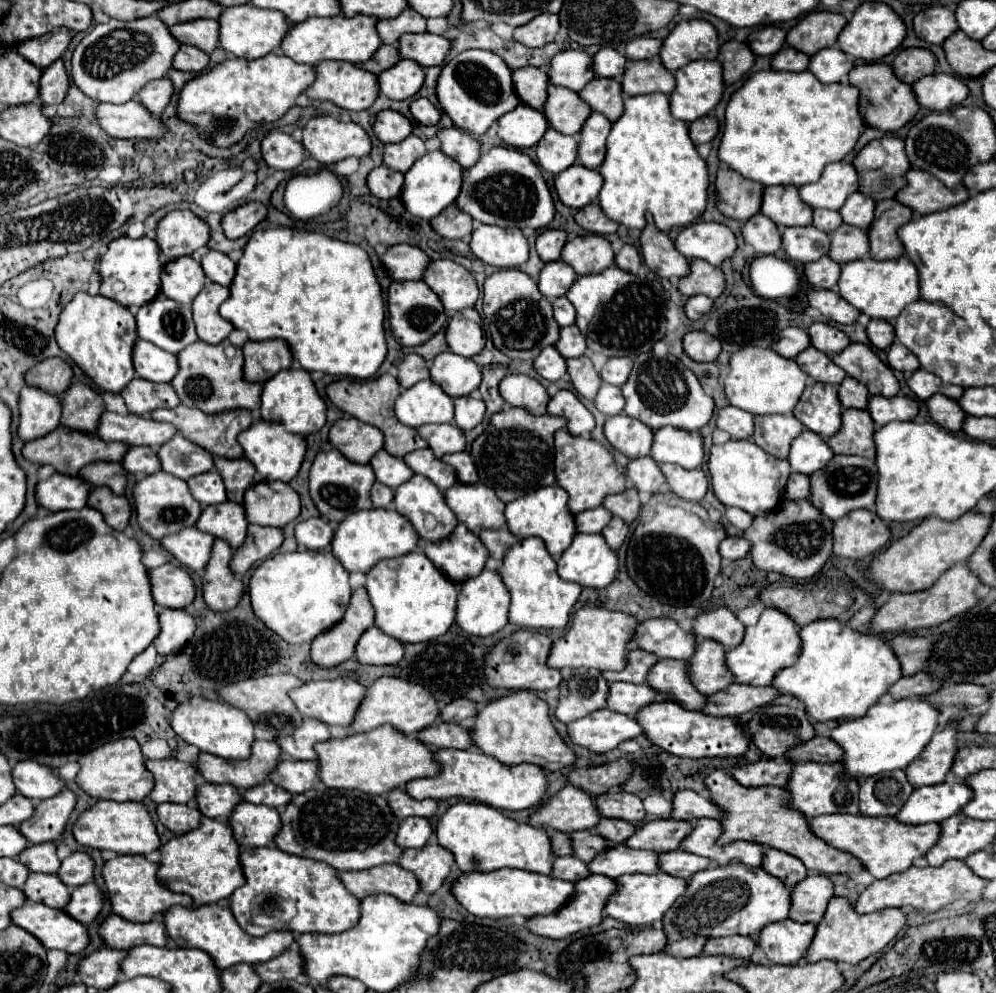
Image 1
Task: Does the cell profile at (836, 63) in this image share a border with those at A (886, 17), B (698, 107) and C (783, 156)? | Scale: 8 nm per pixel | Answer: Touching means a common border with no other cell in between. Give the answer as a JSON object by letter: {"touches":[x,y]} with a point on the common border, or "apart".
{"A":{"touches":[845,52]},"B":"apart","C":{"touches":[818,79]}}

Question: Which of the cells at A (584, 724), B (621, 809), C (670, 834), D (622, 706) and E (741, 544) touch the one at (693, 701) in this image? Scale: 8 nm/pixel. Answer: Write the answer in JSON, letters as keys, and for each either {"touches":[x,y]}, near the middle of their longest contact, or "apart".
{"A":"apart","B":"apart","C":"apart","D":{"touches":[653,688]},"E":"apart"}

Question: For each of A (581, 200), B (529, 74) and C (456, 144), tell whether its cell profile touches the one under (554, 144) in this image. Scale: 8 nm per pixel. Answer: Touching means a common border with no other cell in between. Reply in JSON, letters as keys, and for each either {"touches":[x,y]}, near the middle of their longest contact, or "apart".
{"A":{"touches":[566,168]},"B":"apart","C":"apart"}

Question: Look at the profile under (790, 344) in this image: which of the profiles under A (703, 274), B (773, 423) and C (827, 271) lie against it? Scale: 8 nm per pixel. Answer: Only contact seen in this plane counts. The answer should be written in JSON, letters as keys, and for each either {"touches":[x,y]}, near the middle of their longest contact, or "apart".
{"A":"apart","B":"apart","C":"apart"}

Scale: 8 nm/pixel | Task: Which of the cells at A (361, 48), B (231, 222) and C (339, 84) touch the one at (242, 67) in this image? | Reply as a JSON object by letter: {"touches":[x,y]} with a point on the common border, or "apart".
{"A":{"touches":[294,60]},"B":"apart","C":{"touches":[313,81]}}

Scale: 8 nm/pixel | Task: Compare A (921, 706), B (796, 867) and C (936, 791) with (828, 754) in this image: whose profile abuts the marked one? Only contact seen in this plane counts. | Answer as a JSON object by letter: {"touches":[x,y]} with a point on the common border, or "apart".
{"A":{"touches":[837,746]},"B":"apart","C":"apart"}

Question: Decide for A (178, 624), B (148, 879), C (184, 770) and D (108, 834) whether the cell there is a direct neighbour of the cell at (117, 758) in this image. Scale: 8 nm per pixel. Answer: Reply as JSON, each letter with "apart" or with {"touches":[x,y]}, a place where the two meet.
{"A":"apart","B":"apart","C":{"touches":[152,775]},"D":{"touches":[119,801]}}

